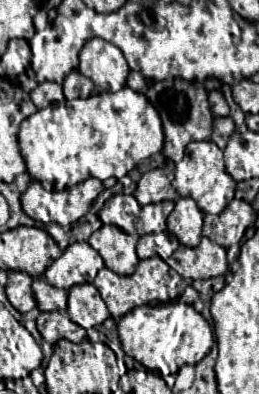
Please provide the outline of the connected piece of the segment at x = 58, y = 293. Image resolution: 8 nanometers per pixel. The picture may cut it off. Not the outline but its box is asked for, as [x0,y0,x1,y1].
[32,278,68,314]

